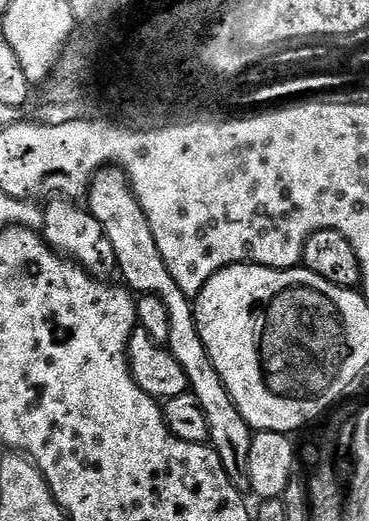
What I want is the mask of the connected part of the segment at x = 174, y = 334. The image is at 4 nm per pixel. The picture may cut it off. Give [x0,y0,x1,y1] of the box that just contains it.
[85,166,253,490]

